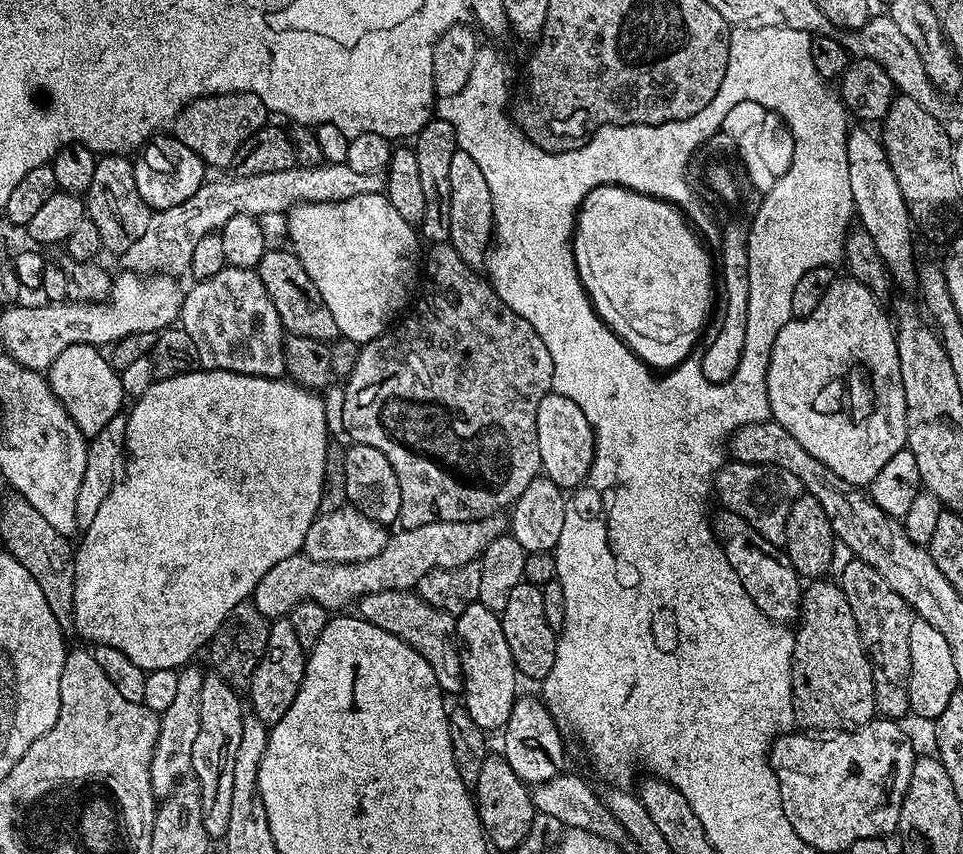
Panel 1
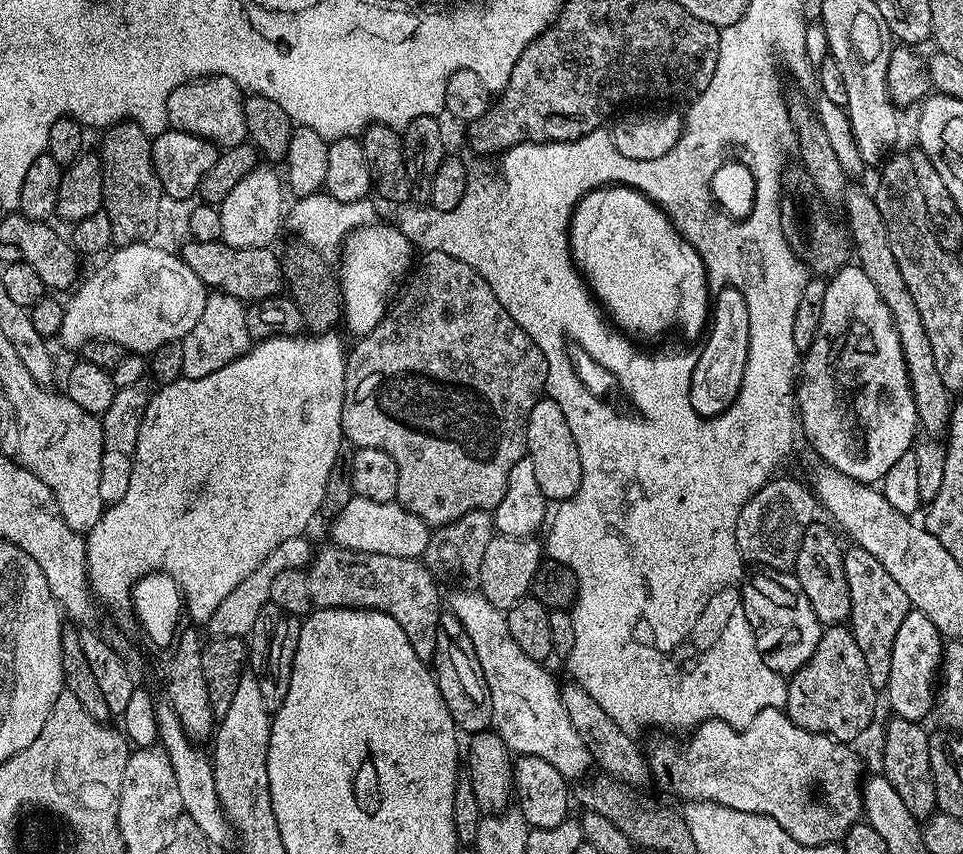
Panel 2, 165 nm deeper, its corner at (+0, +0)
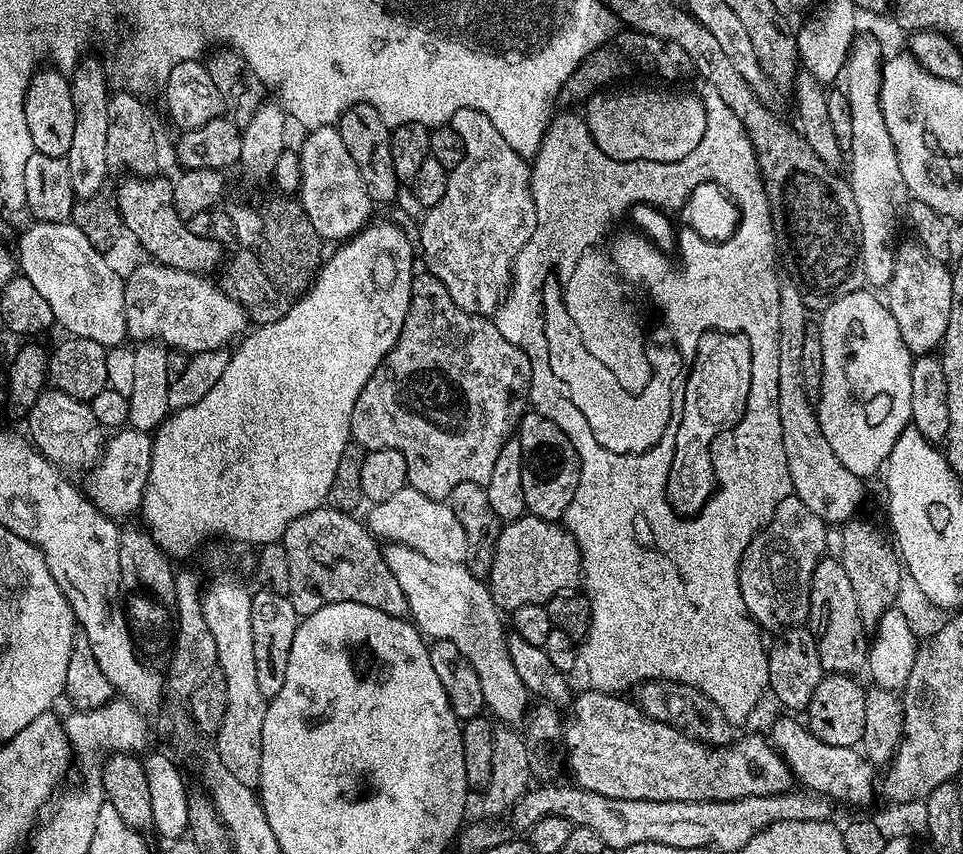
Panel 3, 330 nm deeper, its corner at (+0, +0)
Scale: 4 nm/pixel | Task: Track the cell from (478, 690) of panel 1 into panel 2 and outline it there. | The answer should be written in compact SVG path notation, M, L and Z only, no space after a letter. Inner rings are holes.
M456 616L441 617L438 626L438 638L436 639L436 653L430 661L434 669L434 675L438 682L438 690L442 690L442 698L446 702L446 710L450 710L450 718L454 718L457 729L461 733L487 732L492 728L492 703L490 702L490 690L486 686L486 678L482 674L482 666L474 654L474 646L468 635L464 633L464 627L460 625L460 619Z

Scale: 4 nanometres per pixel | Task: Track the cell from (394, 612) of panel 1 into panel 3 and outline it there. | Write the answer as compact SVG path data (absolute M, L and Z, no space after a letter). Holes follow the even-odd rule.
M321 506L310 510L310 514L302 514L302 518L294 518L294 522L286 526L282 537L290 566L290 586L286 595L297 617L309 616L322 606L338 602L358 602L391 616L408 616L406 594L402 594L398 578L394 578L386 566L381 545L354 517L336 508Z

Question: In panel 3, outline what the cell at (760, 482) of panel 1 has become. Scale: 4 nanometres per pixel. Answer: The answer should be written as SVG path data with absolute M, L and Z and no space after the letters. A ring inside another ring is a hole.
M796 495L782 498L778 510L740 555L738 586L742 590L742 602L761 629L795 628L803 625L810 614L810 578L814 566L826 555L829 525L825 524L806 502Z

